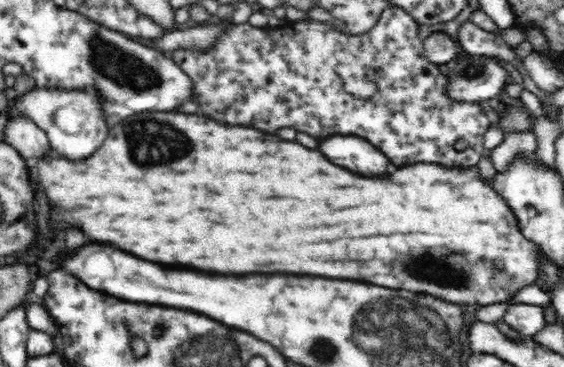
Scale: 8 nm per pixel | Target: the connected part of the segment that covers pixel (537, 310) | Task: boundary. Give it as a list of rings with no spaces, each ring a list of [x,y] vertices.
[[[511,304],[505,311],[503,320],[519,334],[530,337],[543,330],[546,324],[543,308],[532,304]]]

